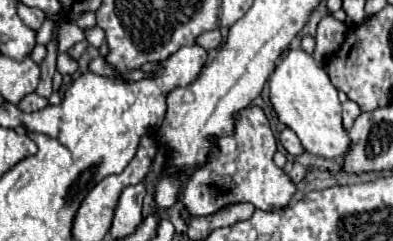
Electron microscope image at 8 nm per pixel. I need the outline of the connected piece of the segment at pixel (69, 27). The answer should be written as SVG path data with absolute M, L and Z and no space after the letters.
M62 21L57 24L58 53L68 53L68 50L77 42L85 40L84 30L75 24Z

